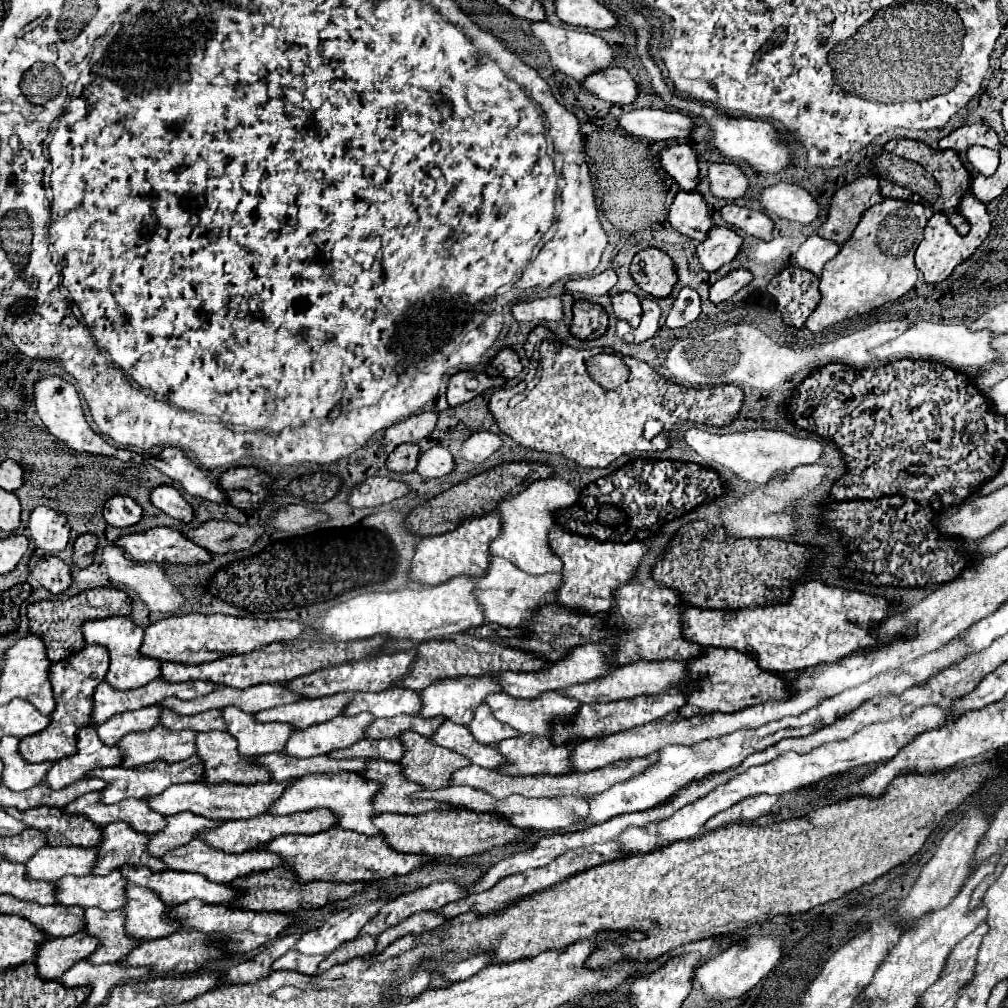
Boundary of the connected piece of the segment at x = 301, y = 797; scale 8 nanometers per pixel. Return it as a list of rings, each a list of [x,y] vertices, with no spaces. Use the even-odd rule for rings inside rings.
[[[341,772],[341,774],[305,774],[301,778],[295,778],[283,790],[281,798],[277,798],[277,802],[273,802],[273,810],[269,810],[269,814],[283,816],[283,814],[295,814],[295,812],[305,812],[305,810],[315,810],[315,808],[327,808],[327,810],[333,810],[333,814],[337,814],[337,818],[341,818],[341,822],[337,822],[339,828],[373,836],[373,834],[377,834],[377,828],[371,822],[371,816],[375,816],[371,800],[373,800],[377,788],[379,788],[377,782],[357,778],[357,774],[345,774],[345,772]]]

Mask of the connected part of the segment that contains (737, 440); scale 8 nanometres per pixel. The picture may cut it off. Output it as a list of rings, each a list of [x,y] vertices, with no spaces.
[[[689,428],[685,432],[685,444],[695,450],[701,458],[721,464],[739,478],[751,484],[765,484],[779,472],[791,472],[795,466],[813,464],[821,458],[823,448],[813,438],[791,436],[779,430],[749,430],[735,434],[713,434],[699,428]]]

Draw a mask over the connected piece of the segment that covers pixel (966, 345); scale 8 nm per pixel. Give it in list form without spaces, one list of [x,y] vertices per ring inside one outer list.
[[[917,322],[905,334],[891,340],[883,348],[879,348],[877,360],[881,364],[911,358],[911,360],[937,360],[943,364],[951,364],[953,368],[965,368],[965,374],[973,374],[979,366],[987,366],[991,360],[997,358],[995,350],[991,348],[991,332],[971,332],[967,326],[947,326],[947,324],[933,324],[933,322]]]

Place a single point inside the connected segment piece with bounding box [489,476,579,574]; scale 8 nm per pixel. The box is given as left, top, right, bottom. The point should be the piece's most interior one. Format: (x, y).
(526, 517)

